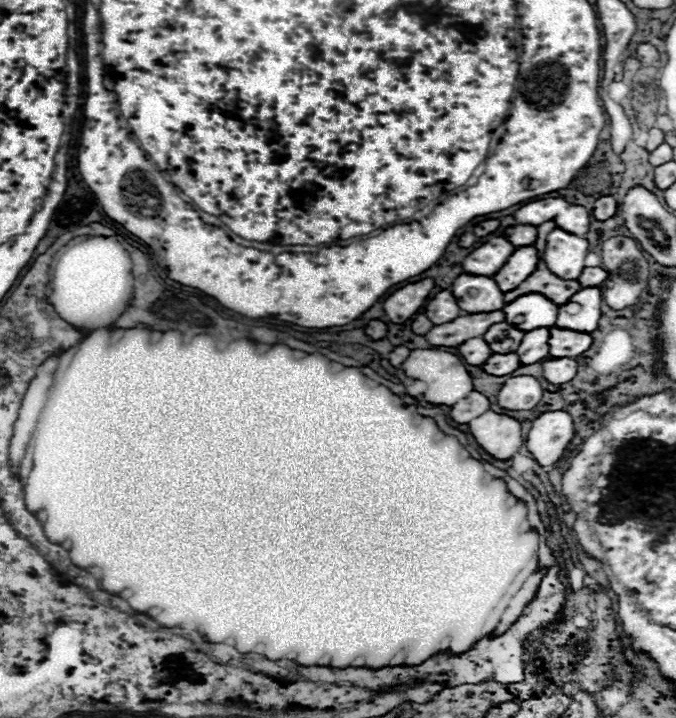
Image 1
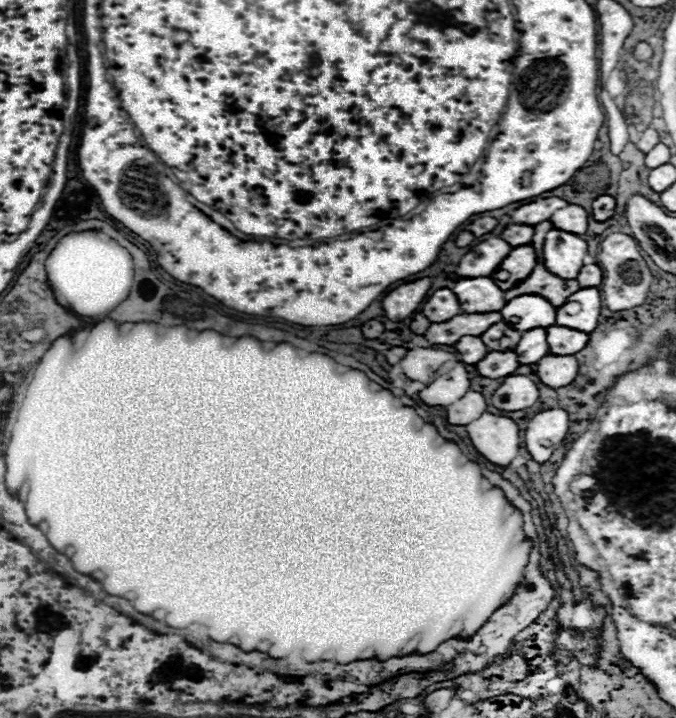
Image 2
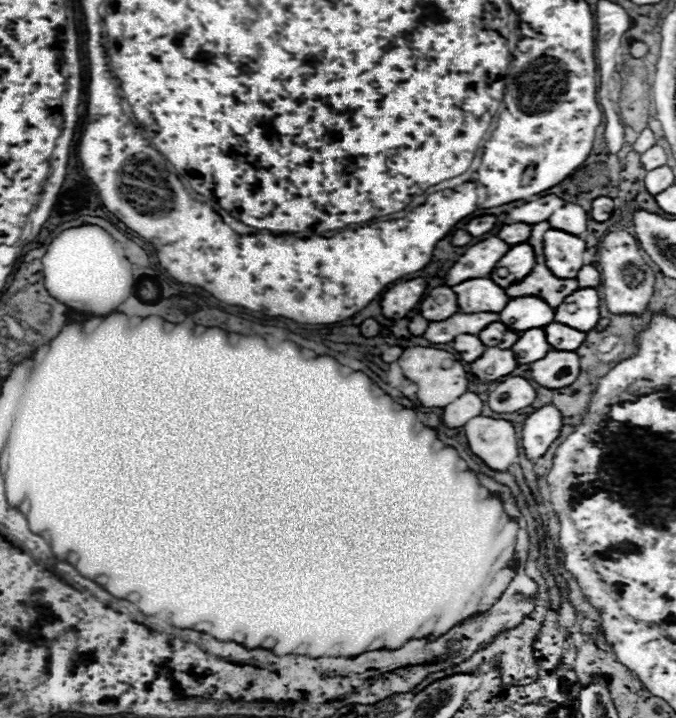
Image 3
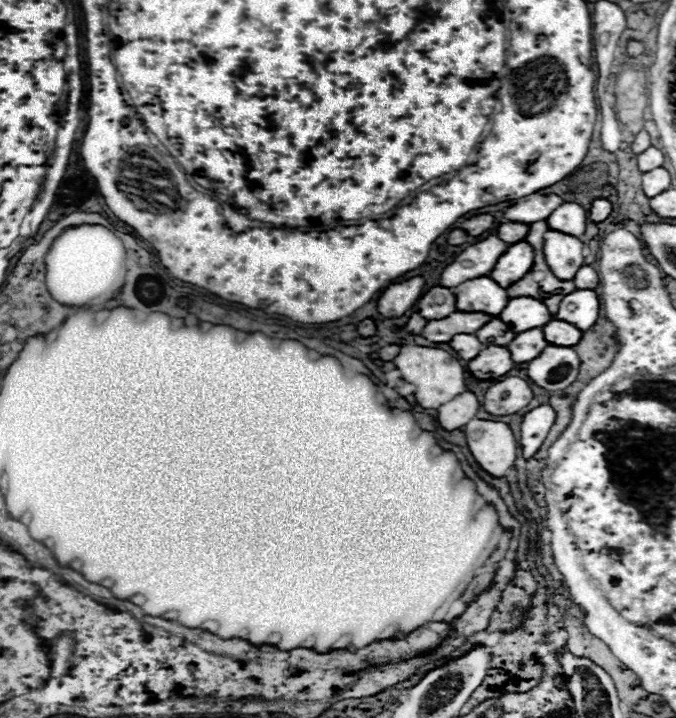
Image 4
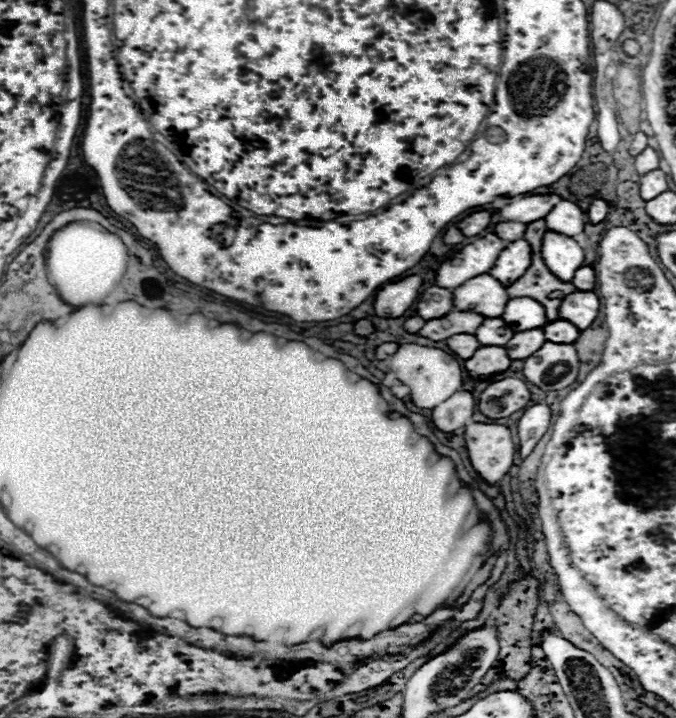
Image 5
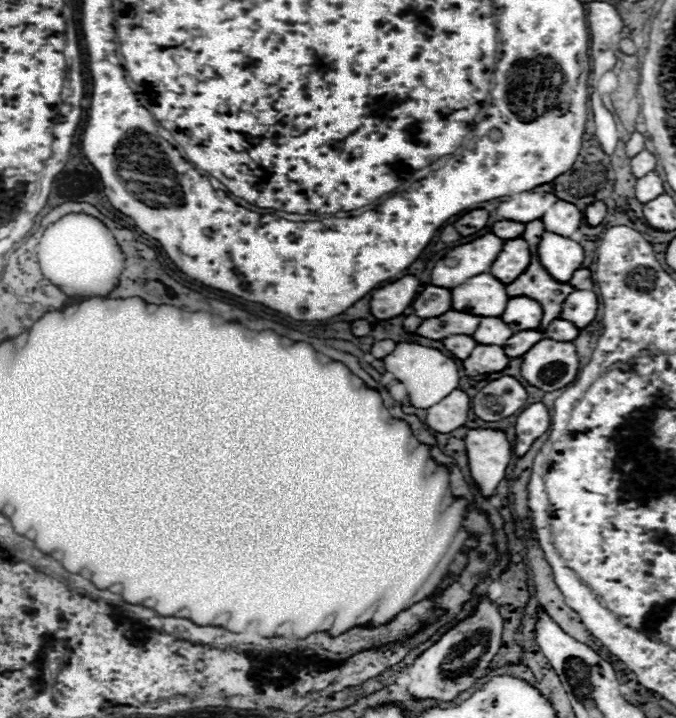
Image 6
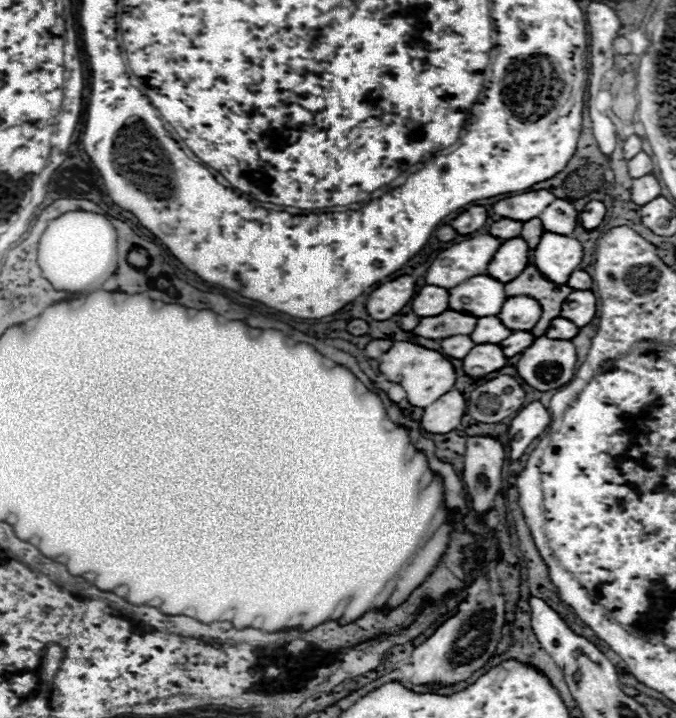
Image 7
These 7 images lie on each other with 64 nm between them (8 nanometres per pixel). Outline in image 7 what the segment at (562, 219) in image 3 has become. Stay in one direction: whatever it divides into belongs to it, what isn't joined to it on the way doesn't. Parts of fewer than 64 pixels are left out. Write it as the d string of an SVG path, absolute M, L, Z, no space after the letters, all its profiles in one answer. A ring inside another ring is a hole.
M556 198L542 214L540 214L540 222L542 228L546 232L554 232L554 234L570 234L576 224L578 224L578 212L576 208L566 202Z

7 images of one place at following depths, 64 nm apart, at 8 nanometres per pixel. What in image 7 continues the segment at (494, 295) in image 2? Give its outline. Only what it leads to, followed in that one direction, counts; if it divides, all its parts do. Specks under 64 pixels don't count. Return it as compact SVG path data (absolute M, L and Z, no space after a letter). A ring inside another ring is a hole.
M486 274L472 276L466 282L450 288L450 308L470 316L496 316L506 300L504 284Z

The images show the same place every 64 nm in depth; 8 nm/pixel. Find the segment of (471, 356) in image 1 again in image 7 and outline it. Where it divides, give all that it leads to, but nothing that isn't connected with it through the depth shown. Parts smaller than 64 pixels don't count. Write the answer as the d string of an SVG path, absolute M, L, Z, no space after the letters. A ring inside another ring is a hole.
M458 334L458 336L442 338L442 340L440 340L440 346L442 346L442 350L444 350L448 356L462 360L462 358L474 348L474 342L472 342L470 336L462 336L462 334Z

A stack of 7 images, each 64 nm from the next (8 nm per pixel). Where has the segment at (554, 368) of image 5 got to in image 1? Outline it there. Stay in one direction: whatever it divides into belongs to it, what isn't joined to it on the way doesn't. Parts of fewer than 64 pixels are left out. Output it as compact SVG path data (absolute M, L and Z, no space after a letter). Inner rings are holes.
M552 358L542 364L542 370L544 370L544 378L550 384L560 386L570 382L576 376L576 366L578 364L574 358Z

